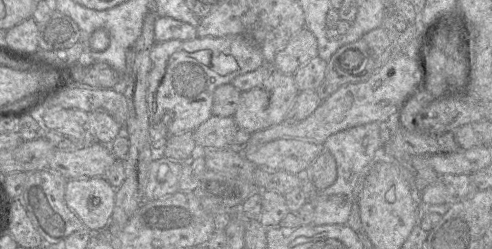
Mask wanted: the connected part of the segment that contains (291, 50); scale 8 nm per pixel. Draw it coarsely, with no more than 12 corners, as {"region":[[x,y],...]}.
{"region":[[302,28],[269,66],[294,74],[316,56],[317,39]]}

